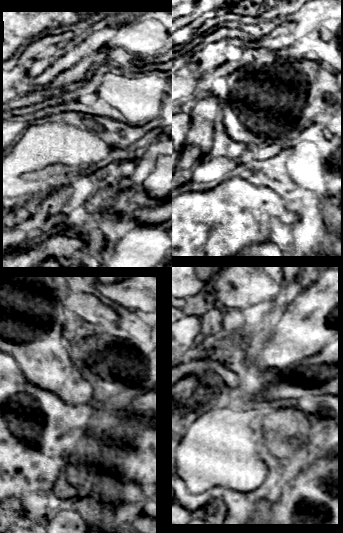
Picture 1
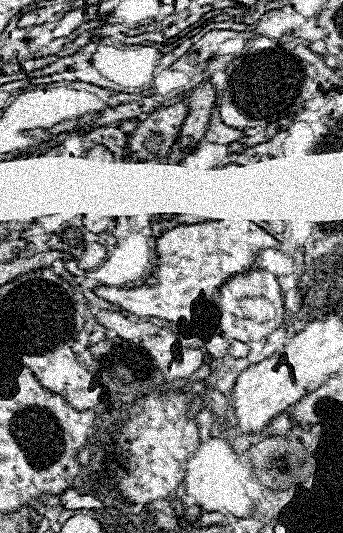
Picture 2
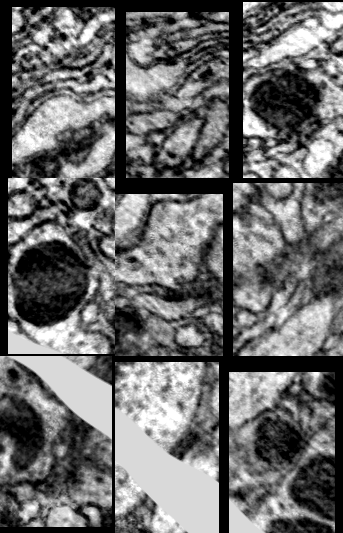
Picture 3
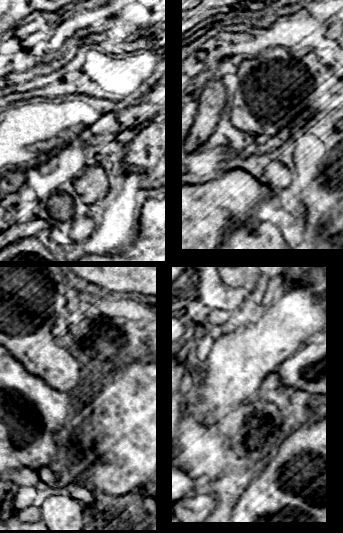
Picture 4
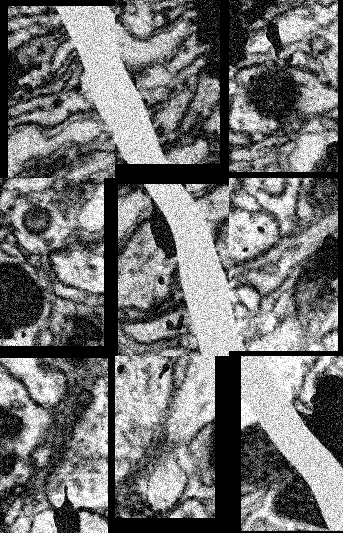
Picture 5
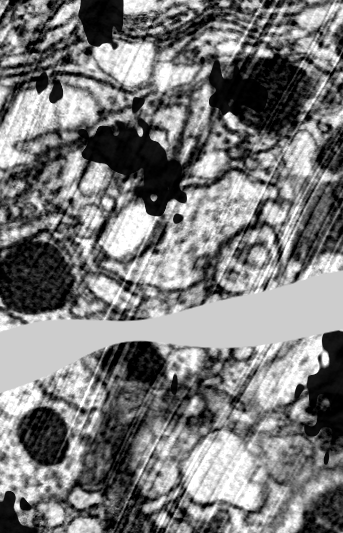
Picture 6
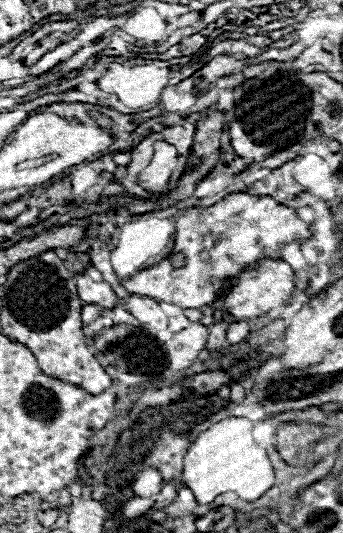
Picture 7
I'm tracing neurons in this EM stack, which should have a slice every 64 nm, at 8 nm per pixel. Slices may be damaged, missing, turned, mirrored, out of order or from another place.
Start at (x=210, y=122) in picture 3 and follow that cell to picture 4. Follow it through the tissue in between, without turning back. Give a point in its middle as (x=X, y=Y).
(x=212, y=102)

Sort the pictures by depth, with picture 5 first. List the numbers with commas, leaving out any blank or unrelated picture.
5, 3, 4, 2, 6, 1, 7

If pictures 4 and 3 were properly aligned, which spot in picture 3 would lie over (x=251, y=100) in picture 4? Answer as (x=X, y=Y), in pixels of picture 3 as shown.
(x=260, y=110)

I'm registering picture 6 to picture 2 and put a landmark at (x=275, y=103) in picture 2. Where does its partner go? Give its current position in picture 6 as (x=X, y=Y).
(x=274, y=112)

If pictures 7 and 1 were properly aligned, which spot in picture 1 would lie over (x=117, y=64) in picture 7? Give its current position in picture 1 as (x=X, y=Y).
(x=120, y=76)

